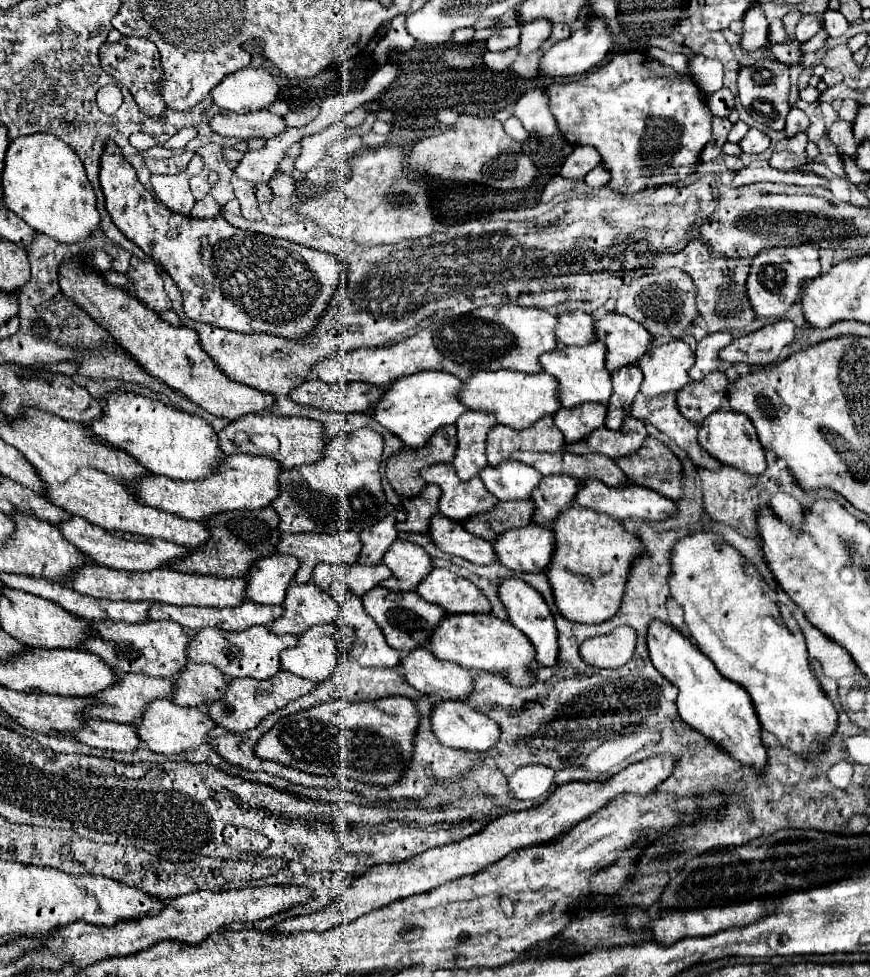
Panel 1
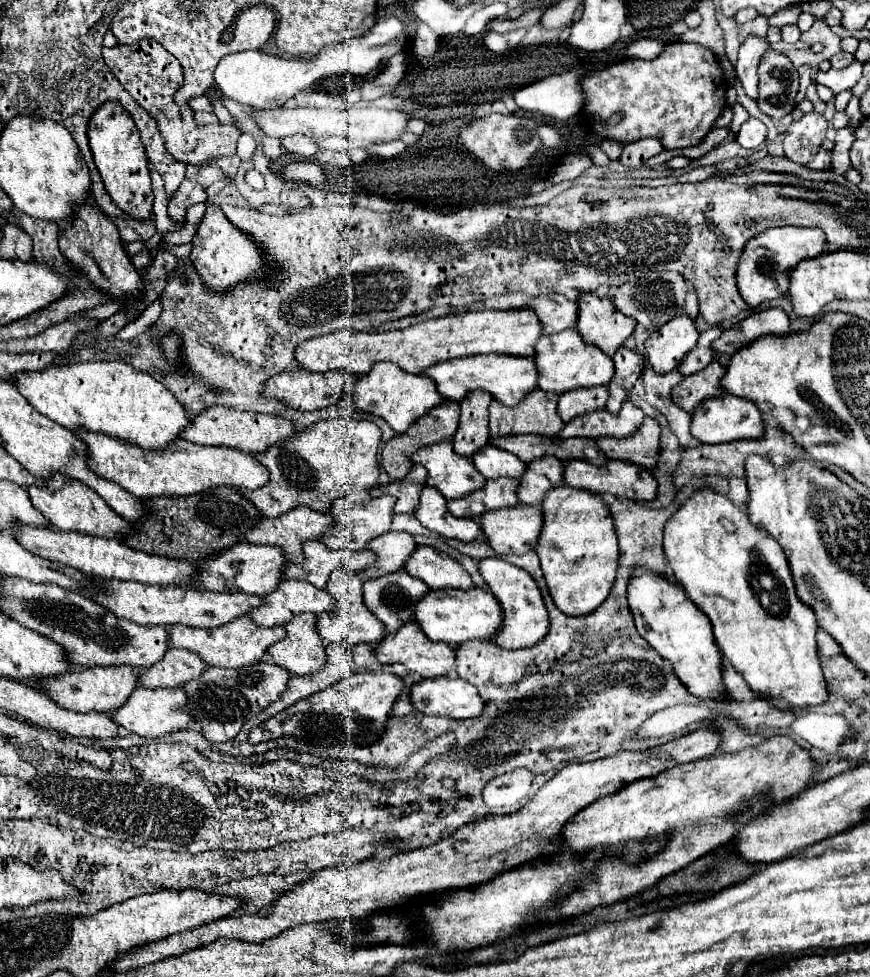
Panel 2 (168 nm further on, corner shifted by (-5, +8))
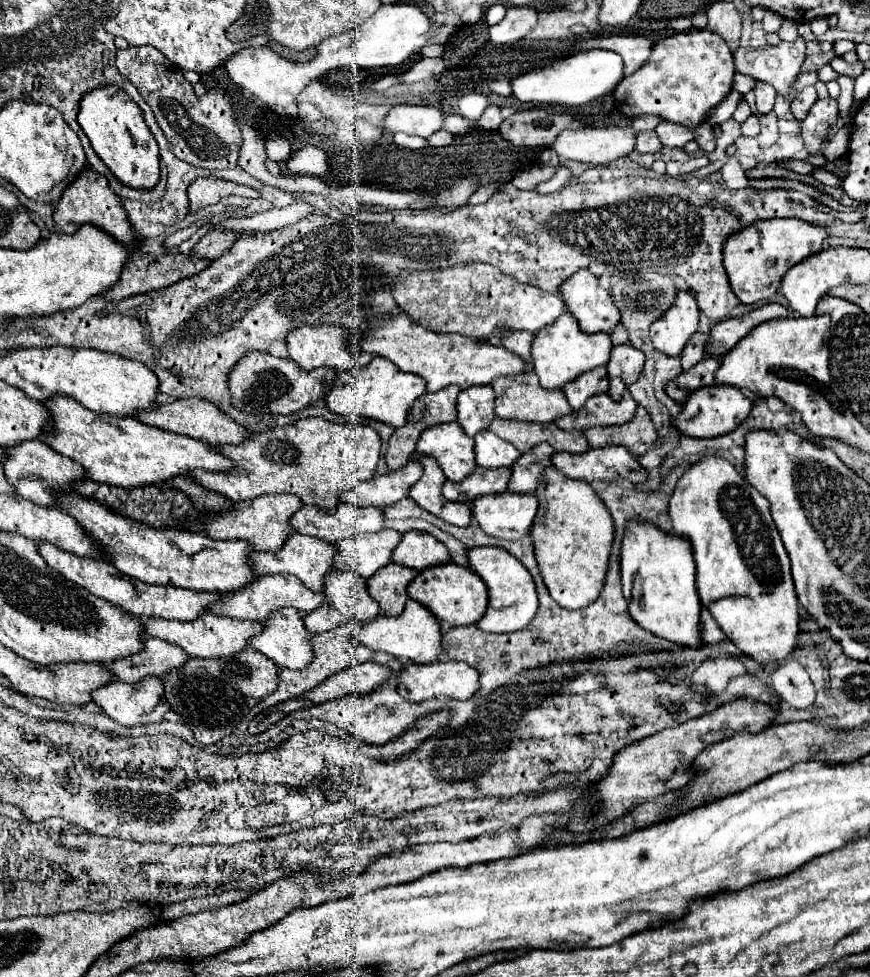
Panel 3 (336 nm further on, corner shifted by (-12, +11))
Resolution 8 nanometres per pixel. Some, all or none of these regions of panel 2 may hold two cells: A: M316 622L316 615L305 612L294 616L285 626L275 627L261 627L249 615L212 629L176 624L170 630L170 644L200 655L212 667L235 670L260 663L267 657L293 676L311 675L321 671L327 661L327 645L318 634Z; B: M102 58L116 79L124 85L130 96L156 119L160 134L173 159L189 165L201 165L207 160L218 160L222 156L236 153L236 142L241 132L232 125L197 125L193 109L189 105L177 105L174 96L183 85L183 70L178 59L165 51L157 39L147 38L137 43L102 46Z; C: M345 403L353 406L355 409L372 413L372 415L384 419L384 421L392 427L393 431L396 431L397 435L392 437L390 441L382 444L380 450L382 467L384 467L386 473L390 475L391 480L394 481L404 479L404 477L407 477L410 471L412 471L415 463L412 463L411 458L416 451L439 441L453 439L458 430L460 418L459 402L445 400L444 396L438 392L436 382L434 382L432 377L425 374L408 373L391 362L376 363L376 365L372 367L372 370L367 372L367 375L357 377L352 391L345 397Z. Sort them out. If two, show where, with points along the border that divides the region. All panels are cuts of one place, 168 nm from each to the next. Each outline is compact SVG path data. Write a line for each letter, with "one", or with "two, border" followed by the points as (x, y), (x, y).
A: two, border (285, 626), (285, 636), (266, 651), (267, 656)
B: one
C: two, border (444, 399), (441, 404), (432, 408), (406, 430), (397, 434)

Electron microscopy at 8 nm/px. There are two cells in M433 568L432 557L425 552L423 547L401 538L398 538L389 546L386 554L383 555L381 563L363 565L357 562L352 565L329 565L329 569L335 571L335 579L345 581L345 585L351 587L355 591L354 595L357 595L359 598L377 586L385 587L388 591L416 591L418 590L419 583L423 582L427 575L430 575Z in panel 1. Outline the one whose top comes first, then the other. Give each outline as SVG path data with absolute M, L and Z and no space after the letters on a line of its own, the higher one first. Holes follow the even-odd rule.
M401 538L389 546L382 562L392 573L386 582L380 583L388 591L416 591L434 568L432 557L423 547Z
M359 562L346 564L330 564L329 569L335 571L335 579L345 581L345 585L355 591L354 595L361 597L373 587L380 586L381 582L386 582L392 573L384 562L373 565L363 565Z

